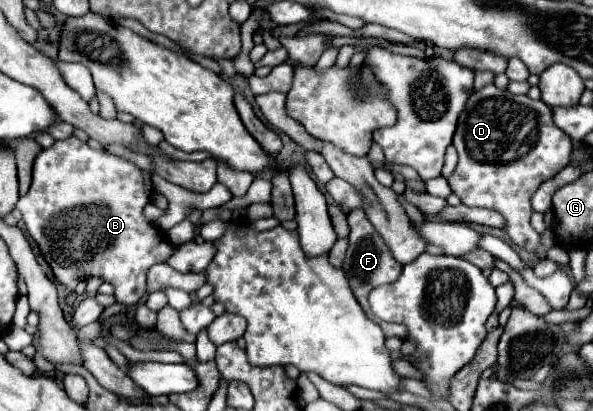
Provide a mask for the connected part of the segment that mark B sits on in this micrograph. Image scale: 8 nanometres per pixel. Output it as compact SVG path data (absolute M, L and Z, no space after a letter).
M66 138L58 140L52 148L46 148L38 154L34 162L32 186L28 194L18 200L16 208L22 212L26 230L36 240L40 252L46 256L50 268L54 270L54 276L68 290L74 290L82 278L102 276L116 288L116 300L120 304L138 304L146 290L146 274L150 266L166 262L174 250L172 244L166 240L166 236L144 220L142 210L148 202L150 196L146 194L144 178L136 164L120 156L114 156L108 150L94 150L78 138Z

